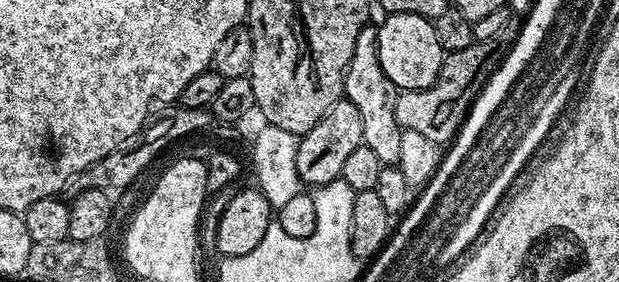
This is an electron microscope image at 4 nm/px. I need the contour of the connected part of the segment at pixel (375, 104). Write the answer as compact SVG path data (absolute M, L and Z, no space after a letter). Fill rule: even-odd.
M365 26L358 34L358 42L354 46L354 58L350 58L350 66L344 79L344 96L354 106L358 106L358 114L362 114L362 130L364 144L378 154L385 166L398 165L398 142L400 141L401 126L394 118L394 106L398 89L390 78L386 78L386 70L382 70L382 62L378 58L377 29Z

